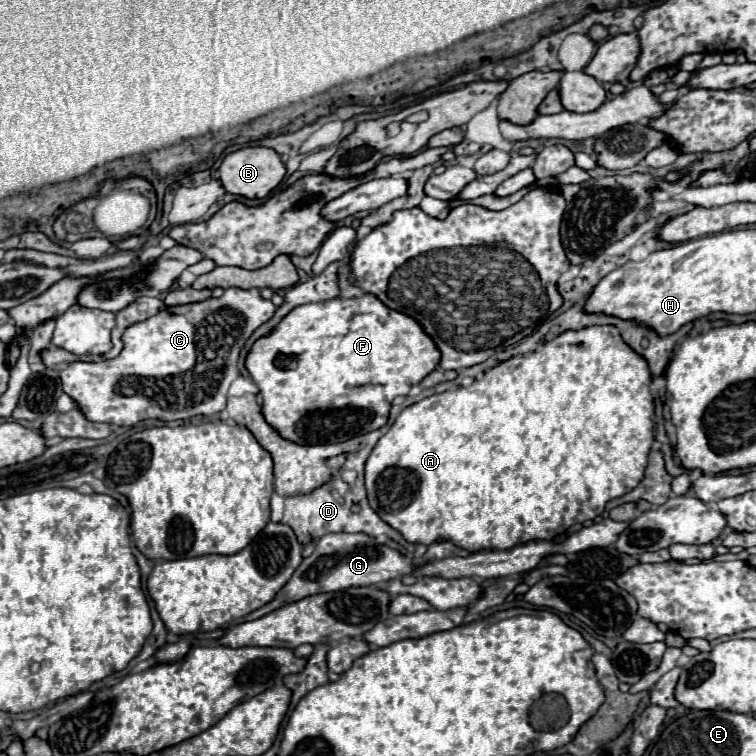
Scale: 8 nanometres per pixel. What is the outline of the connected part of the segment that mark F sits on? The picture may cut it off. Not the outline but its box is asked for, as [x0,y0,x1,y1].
[246,294,440,444]

